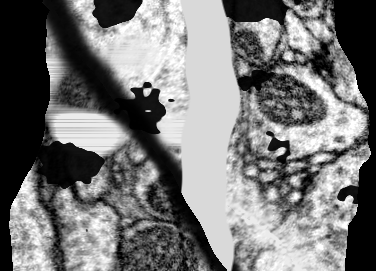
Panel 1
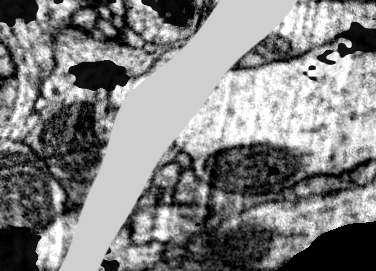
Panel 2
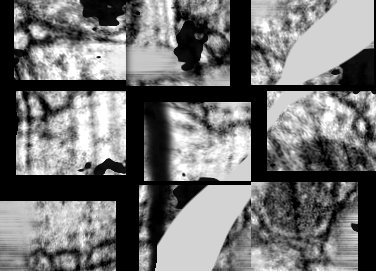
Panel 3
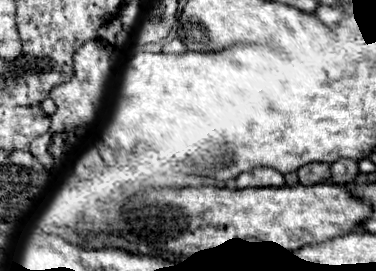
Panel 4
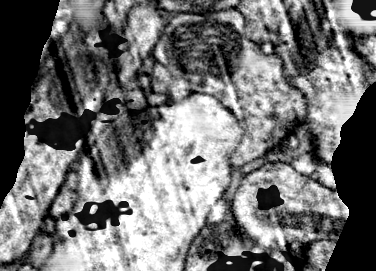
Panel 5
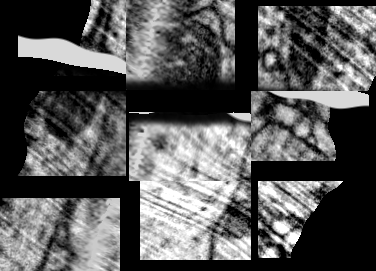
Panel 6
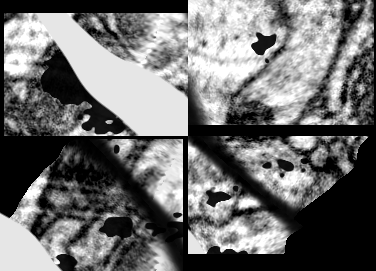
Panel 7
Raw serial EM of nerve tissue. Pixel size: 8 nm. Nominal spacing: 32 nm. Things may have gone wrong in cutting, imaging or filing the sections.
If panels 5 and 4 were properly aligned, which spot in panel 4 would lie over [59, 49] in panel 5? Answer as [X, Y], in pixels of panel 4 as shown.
[127, 249]

